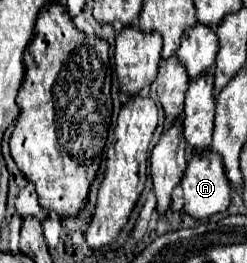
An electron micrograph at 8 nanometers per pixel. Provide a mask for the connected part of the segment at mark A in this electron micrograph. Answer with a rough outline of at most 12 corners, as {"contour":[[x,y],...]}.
{"contour":[[219,154],[191,158],[181,180],[185,214],[225,212],[231,186]]}

